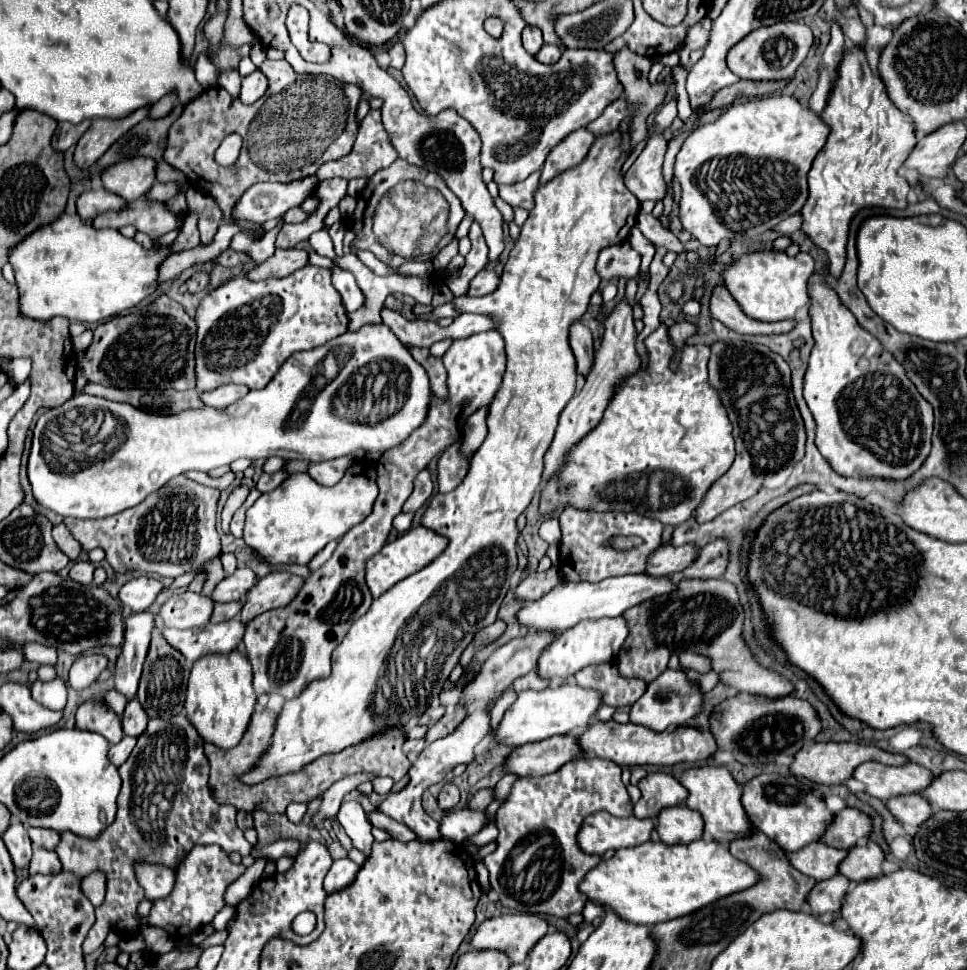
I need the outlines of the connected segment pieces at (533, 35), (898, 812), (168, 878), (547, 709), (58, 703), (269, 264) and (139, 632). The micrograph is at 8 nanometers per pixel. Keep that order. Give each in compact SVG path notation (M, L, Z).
M527 25L527 27L523 29L523 47L525 47L531 55L537 55L537 53L539 53L539 49L543 47L543 37L541 37L539 27Z
M901 795L887 799L885 805L893 813L893 817L907 829L915 829L931 817L931 805L921 795Z
M135 863L135 875L139 885L145 889L147 899L161 899L171 893L175 875L171 869L155 867L153 863Z
M559 685L559 687L547 687L545 691L521 691L517 695L517 701L505 711L499 727L495 731L489 731L489 735L503 745L519 747L525 743L543 741L551 735L563 735L569 731L585 731L591 723L593 713L599 709L601 697L597 691L583 689L579 685Z
M55 677L53 681L35 681L31 685L31 695L33 699L47 707L47 709L63 709L65 703L67 703L67 689L65 689L65 683L63 679Z
M275 249L275 253L267 261L249 269L245 273L245 277L251 281L259 281L259 279L267 279L267 277L287 277L305 265L307 265L307 251L303 251L303 249Z
M131 613L125 619L125 639L121 645L121 655L111 665L115 673L115 689L123 693L129 699L137 693L137 683L141 675L141 665L145 661L149 641L151 641L151 629L153 629L153 615L143 613Z

